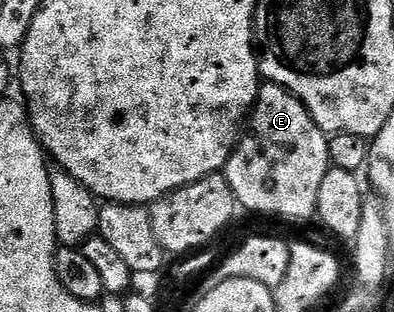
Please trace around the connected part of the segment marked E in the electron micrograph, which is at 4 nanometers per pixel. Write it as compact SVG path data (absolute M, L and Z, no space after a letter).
M272 82L260 85L249 126L250 122L251 131L238 139L225 167L225 177L235 193L236 203L259 214L314 219L321 180L332 169L328 135L309 116L297 96Z

